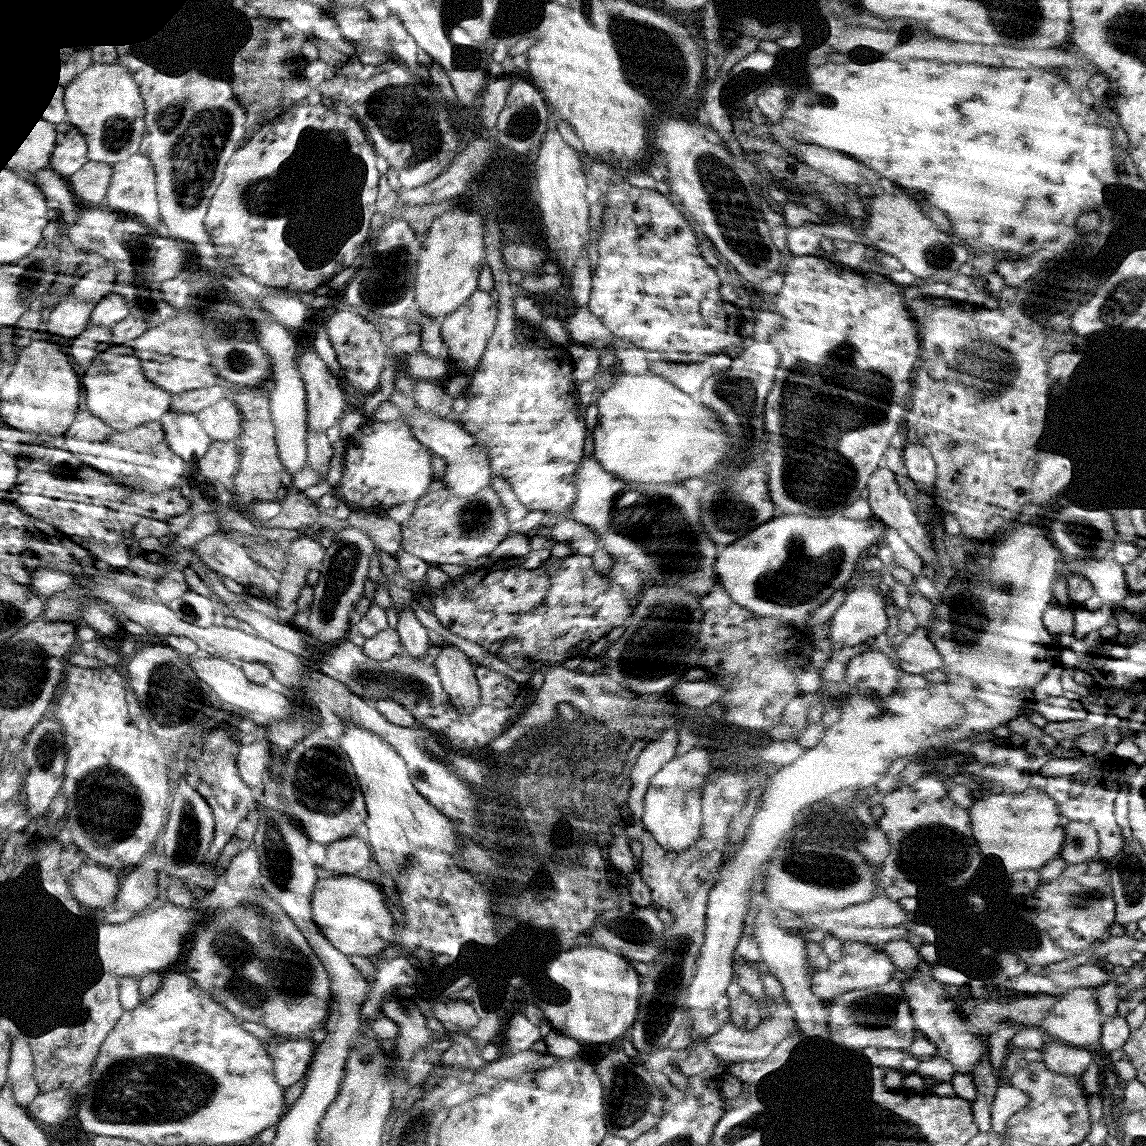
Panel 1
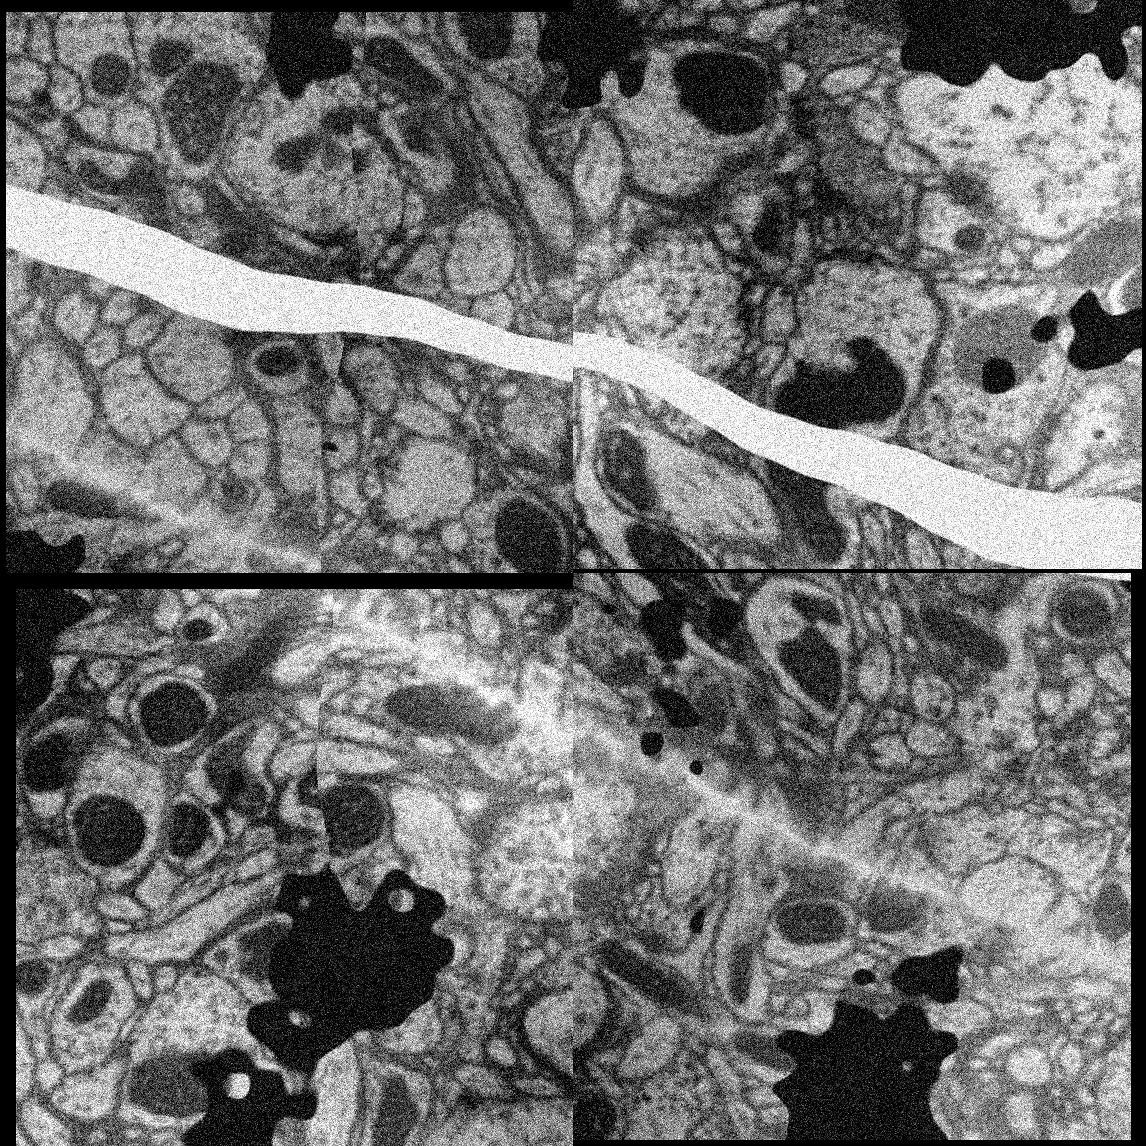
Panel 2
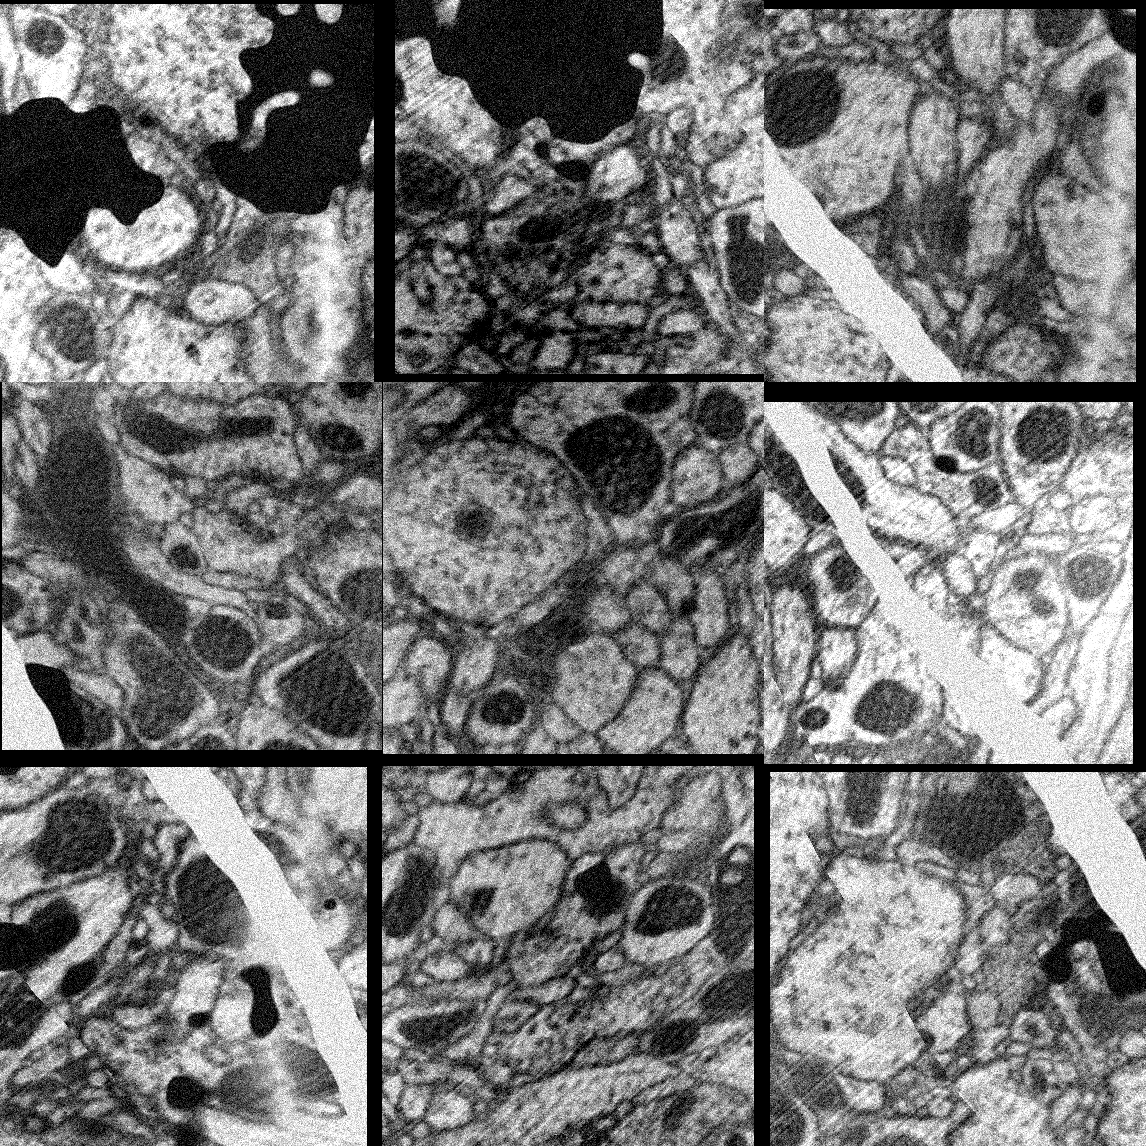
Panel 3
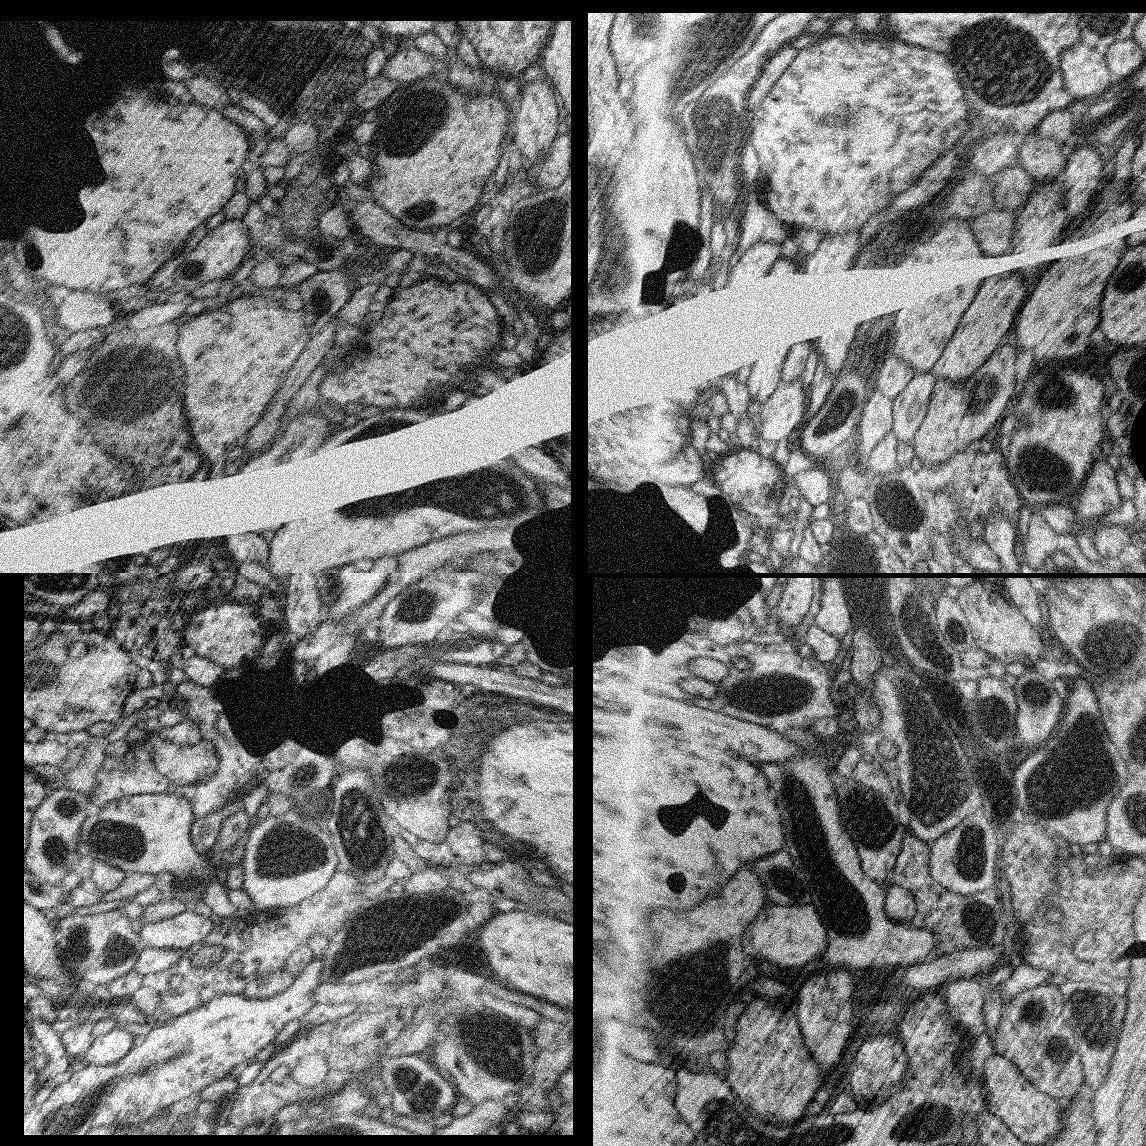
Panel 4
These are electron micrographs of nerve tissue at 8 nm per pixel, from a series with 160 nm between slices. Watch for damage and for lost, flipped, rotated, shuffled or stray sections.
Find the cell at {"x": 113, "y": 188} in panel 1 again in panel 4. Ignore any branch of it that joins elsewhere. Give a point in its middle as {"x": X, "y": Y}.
{"x": 1086, "y": 72}

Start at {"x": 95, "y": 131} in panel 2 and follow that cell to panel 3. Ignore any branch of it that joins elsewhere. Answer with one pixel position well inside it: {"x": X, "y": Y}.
{"x": 740, "y": 463}

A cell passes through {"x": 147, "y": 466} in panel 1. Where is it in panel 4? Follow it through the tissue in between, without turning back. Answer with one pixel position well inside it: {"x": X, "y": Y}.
{"x": 948, "y": 422}

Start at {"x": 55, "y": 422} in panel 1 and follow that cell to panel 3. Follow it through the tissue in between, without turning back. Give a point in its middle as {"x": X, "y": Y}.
{"x": 723, "y": 717}

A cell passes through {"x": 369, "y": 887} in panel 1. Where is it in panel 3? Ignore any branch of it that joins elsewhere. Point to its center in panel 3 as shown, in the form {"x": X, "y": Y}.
{"x": 767, "y": 526}

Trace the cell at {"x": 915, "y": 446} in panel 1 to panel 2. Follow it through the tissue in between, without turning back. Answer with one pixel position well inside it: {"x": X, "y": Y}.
{"x": 923, "y": 563}

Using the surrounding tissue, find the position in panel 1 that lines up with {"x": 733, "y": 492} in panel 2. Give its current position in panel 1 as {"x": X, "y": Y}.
{"x": 749, "y": 440}

